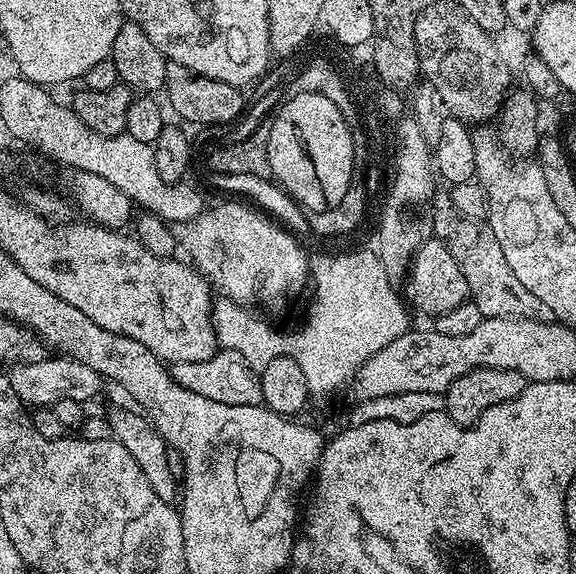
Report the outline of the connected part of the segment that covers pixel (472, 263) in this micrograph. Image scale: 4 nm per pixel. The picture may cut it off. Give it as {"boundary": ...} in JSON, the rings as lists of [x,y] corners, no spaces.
{"boundary":[[[446,193],[434,195],[434,237],[439,238],[449,252],[453,252],[453,260],[461,268],[465,280],[471,289],[470,301],[481,308],[484,318],[529,318],[547,320],[552,317],[549,308],[513,276],[513,268],[505,261],[505,252],[501,252],[501,244],[497,236],[493,236],[491,227],[483,222],[474,222],[471,218],[462,218],[451,206],[451,199]]]}

